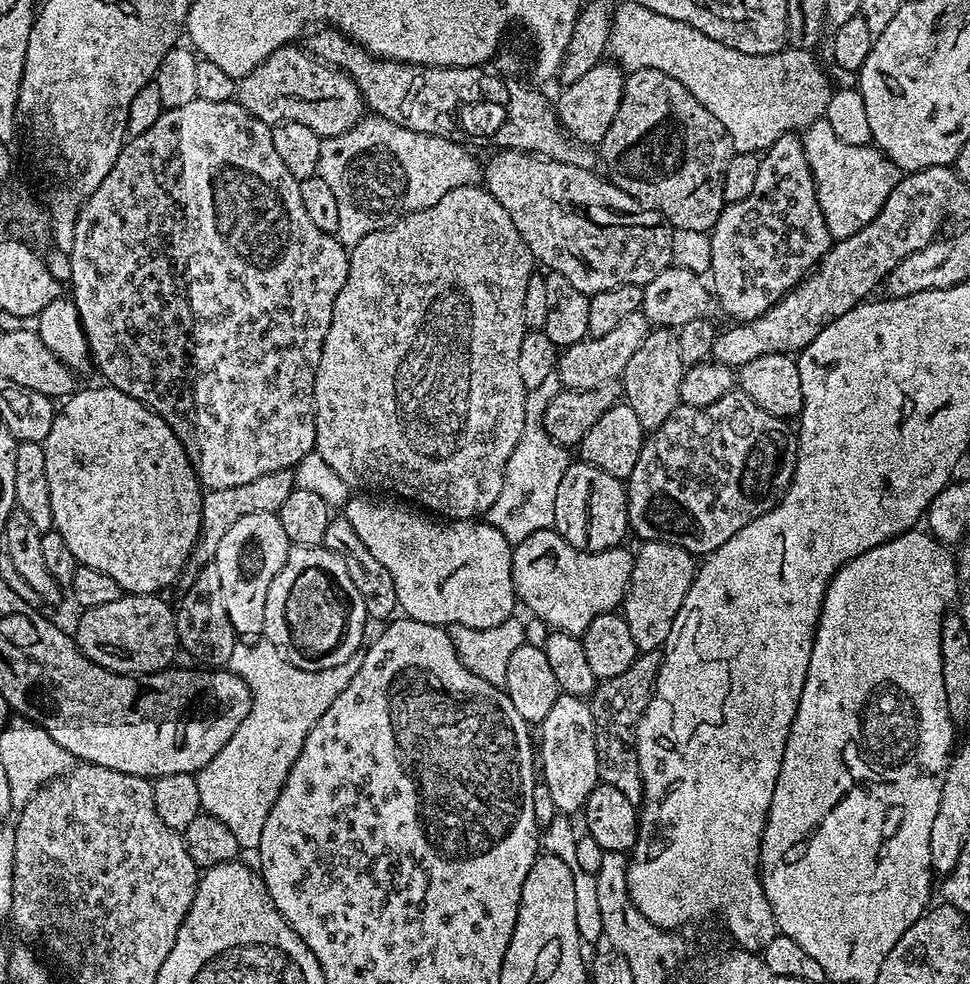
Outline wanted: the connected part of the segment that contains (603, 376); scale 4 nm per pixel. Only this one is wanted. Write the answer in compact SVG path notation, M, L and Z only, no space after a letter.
M638 311L629 314L623 322L618 322L618 326L614 326L610 334L602 334L602 338L585 338L574 342L559 353L556 361L555 371L560 376L561 385L565 389L581 392L619 381L626 370L626 362L630 362L634 350L642 346L649 331L649 320Z

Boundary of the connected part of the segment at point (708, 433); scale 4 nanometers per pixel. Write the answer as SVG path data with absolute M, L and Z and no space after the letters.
M739 390L727 392L718 402L710 402L710 406L695 408L679 404L662 426L651 429L642 454L638 454L638 462L628 475L626 491L631 535L636 535L640 542L653 540L682 546L682 550L696 558L707 557L709 552L718 550L718 546L734 538L742 526L778 504L791 486L798 440L788 426L788 420L780 420L762 410L762 406Z

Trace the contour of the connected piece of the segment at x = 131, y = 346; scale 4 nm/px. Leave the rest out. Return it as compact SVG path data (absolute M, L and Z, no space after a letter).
M194 99L186 102L186 106L174 106L165 108L160 117L145 133L131 137L125 143L124 148L118 154L118 162L110 166L110 174L102 178L98 190L91 192L87 200L79 205L76 213L76 225L74 226L74 242L67 253L70 262L70 299L76 305L82 330L88 339L88 351L91 363L105 376L107 383L115 388L121 396L134 398L140 404L145 404L150 412L164 421L164 426L174 430L181 448L186 450L188 462L196 472L197 481L205 489L225 488L226 486L242 486L245 482L254 482L254 478L262 478L262 474L274 474L274 470L283 468L294 469L299 461L310 454L316 447L316 407L314 406L314 378L318 370L318 362L322 358L322 342L326 342L326 330L330 330L330 318L334 314L334 298L338 298L338 290L346 282L348 273L349 249L341 244L339 239L331 232L318 230L314 221L306 215L306 206L302 206L302 194L300 193L300 181L286 170L278 150L274 150L274 138L269 125L263 124L254 114L250 114L235 99L226 102L206 102L202 99Z

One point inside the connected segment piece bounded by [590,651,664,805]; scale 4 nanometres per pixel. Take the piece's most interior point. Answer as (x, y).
(617, 704)

